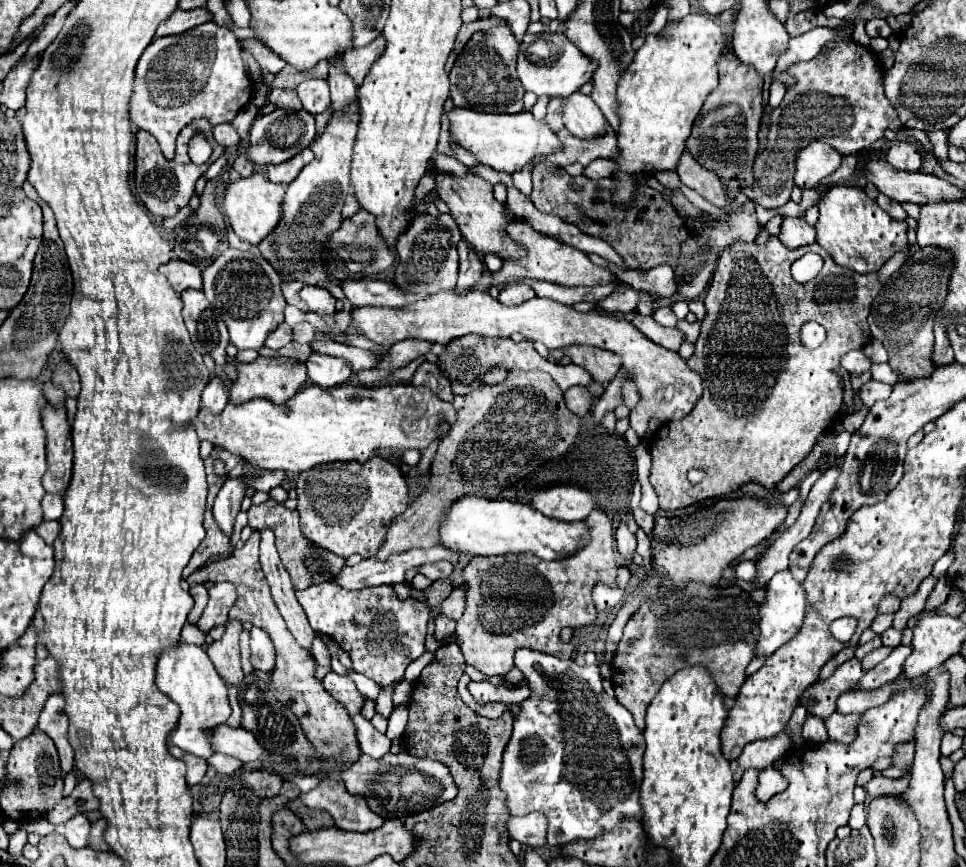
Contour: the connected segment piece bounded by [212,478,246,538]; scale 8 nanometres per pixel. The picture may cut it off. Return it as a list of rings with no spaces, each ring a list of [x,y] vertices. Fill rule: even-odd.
[[[228,478],[222,486],[222,490],[218,492],[216,496],[216,502],[214,502],[214,508],[212,508],[212,514],[214,514],[214,520],[218,522],[220,530],[232,538],[232,532],[234,532],[234,520],[240,512],[240,504],[242,504],[242,498],[244,498],[244,482],[240,478]]]

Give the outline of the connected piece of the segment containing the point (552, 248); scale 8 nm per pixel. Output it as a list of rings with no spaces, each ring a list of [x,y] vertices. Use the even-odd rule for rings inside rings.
[[[514,220],[510,224],[510,236],[518,238],[518,242],[522,242],[528,248],[528,256],[520,258],[518,262],[504,262],[502,270],[492,276],[494,284],[508,284],[508,282],[512,282],[514,278],[520,278],[520,276],[548,280],[548,282],[556,282],[556,284],[564,284],[564,286],[596,286],[596,284],[586,284],[584,280],[614,280],[614,282],[618,280],[618,276],[612,270],[590,262],[588,254],[536,232],[526,222]]]

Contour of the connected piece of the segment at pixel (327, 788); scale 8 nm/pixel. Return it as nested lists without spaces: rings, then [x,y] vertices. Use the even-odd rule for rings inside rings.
[[[336,772],[326,774],[314,790],[300,794],[300,800],[310,808],[326,810],[342,830],[368,832],[384,824],[384,820],[366,806],[364,798],[348,794],[342,782],[338,782]]]

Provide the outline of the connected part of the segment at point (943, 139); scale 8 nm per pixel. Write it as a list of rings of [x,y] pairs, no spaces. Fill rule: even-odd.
[[[936,130],[936,132],[930,132],[928,138],[934,144],[936,158],[940,158],[940,160],[948,158],[948,136],[946,136],[946,132],[944,130]]]

